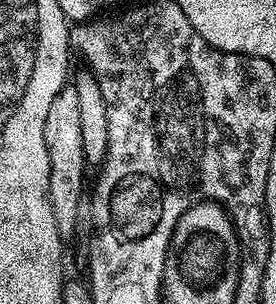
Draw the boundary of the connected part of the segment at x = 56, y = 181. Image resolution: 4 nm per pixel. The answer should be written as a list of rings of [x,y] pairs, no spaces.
[[[71,84],[65,85],[57,93],[55,100],[51,100],[51,108],[47,111],[47,121],[43,124],[43,140],[47,143],[49,199],[51,200],[51,212],[55,216],[55,228],[59,228],[62,239],[69,240],[79,230],[77,221],[81,218],[81,192],[85,186],[83,174],[87,170],[78,93]]]

